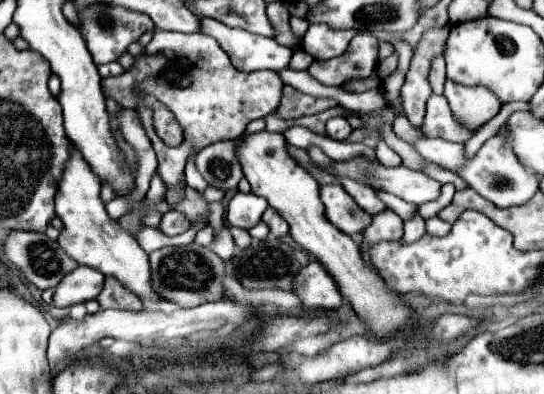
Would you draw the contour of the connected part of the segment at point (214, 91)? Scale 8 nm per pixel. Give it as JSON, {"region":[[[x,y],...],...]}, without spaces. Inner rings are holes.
{"region":[[[157,29],[151,43],[145,47],[145,55],[159,55],[163,51],[171,51],[175,55],[179,67],[191,77],[189,87],[177,89],[167,79],[153,77],[153,79],[147,79],[145,83],[141,83],[139,89],[155,95],[157,101],[161,101],[167,109],[171,109],[175,113],[175,119],[183,127],[183,137],[185,137],[183,143],[177,147],[169,147],[157,137],[157,133],[153,131],[153,125],[151,125],[153,111],[149,107],[139,105],[137,113],[141,117],[141,123],[145,123],[143,127],[147,131],[147,137],[153,143],[157,159],[159,159],[157,171],[167,185],[165,201],[169,205],[173,205],[183,197],[183,189],[185,189],[183,169],[185,169],[187,157],[195,149],[199,151],[199,149],[207,147],[209,143],[237,139],[239,135],[243,135],[249,121],[259,119],[259,117],[267,117],[269,113],[273,113],[279,107],[279,101],[283,95],[283,81],[275,71],[255,71],[255,73],[237,71],[231,65],[229,55],[219,47],[219,43],[203,33],[185,35],[185,33]]]}

